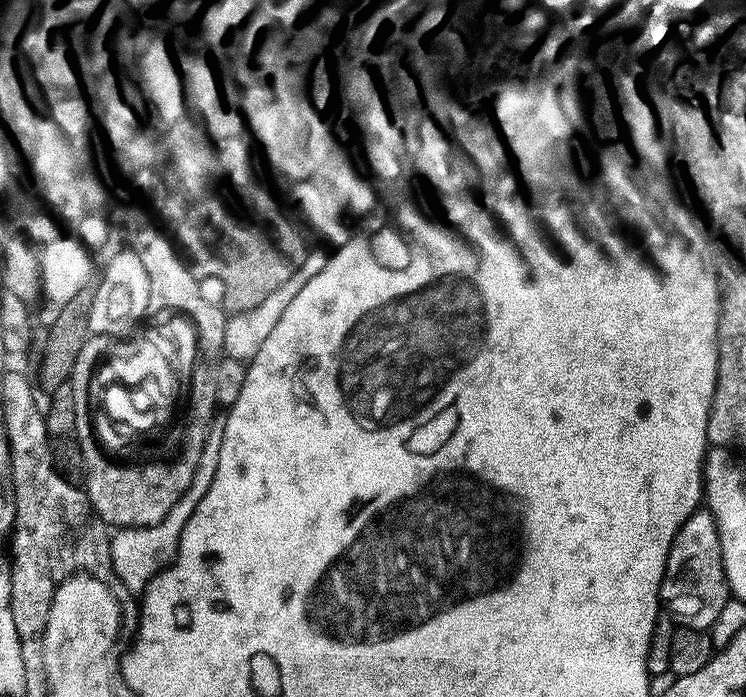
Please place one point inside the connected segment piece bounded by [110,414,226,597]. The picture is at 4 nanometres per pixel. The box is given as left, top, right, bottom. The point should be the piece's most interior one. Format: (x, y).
(138, 554)

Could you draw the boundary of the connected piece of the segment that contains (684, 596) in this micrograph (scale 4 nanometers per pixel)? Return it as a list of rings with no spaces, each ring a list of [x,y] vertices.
[[[697,510],[672,543],[664,581],[660,583],[661,605],[671,613],[677,625],[708,630],[718,614],[722,614],[722,606],[726,606],[729,598],[728,579],[722,566],[722,546],[718,542],[718,526],[711,512]]]

